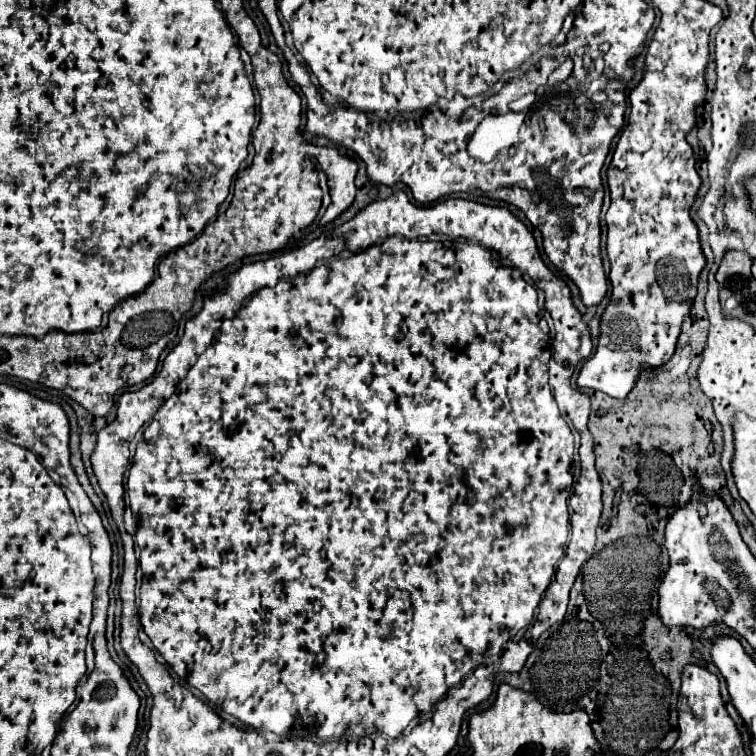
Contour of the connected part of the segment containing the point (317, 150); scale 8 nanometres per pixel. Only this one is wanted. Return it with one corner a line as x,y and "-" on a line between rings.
315,145
313,157
316,158
322,171
328,177
328,187
330,187
330,205
326,213
320,217
320,224
327,225
334,221
342,211
350,207
354,201
357,188
354,187
354,177
358,171
358,165
348,159
346,155
340,155
336,147
325,147

